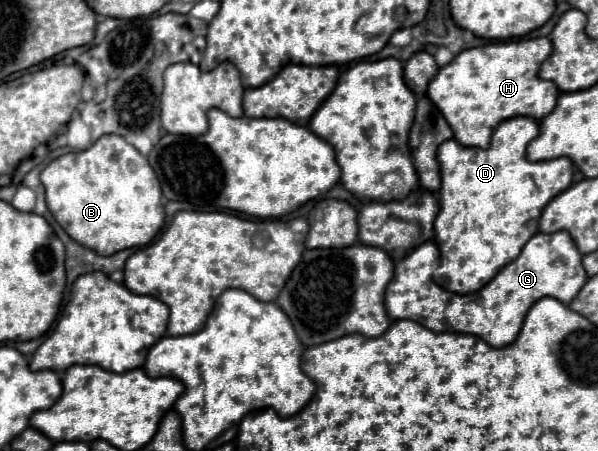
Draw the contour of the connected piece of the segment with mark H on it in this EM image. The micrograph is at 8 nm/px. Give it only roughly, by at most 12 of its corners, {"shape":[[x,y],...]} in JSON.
{"shape":[[548,38],[462,50],[426,96],[462,146],[502,120],[542,120]]}

